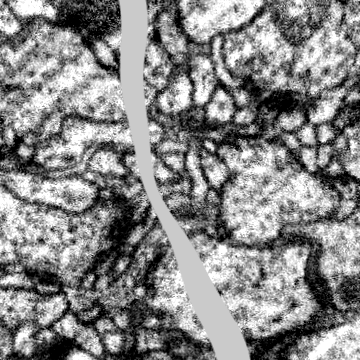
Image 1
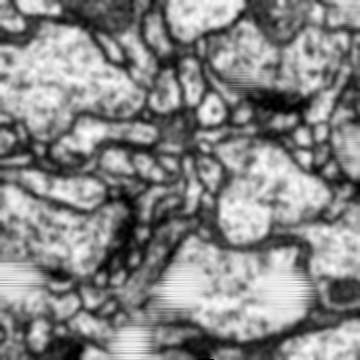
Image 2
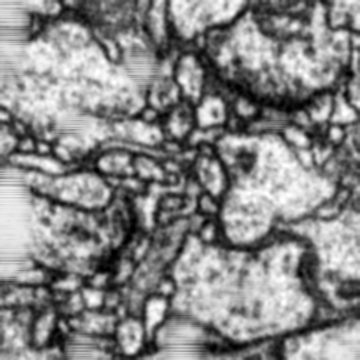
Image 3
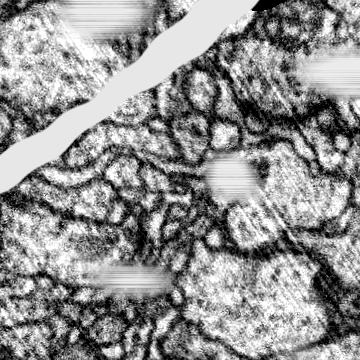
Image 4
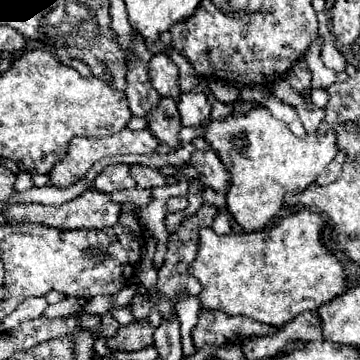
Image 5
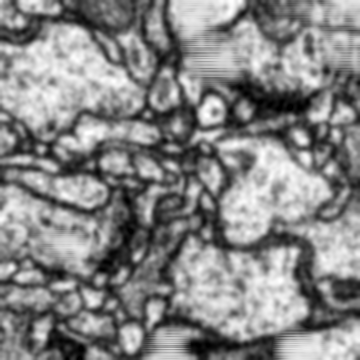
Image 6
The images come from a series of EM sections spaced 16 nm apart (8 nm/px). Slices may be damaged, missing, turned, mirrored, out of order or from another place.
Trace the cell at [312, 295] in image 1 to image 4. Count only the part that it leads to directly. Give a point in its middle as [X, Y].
[258, 309]

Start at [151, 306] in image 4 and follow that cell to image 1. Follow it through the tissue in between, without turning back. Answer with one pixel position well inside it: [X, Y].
[114, 341]

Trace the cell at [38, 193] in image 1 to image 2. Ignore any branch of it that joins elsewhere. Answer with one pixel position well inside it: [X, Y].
[85, 192]

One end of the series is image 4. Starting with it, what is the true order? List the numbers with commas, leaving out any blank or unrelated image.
4, 5, 3, 6, 2, 1

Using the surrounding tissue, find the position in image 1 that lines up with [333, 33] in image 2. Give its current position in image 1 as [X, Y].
[351, 29]

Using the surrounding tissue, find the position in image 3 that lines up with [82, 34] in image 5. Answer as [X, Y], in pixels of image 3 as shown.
[119, 15]

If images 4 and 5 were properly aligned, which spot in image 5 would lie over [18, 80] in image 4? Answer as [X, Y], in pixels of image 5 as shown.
[16, 136]

